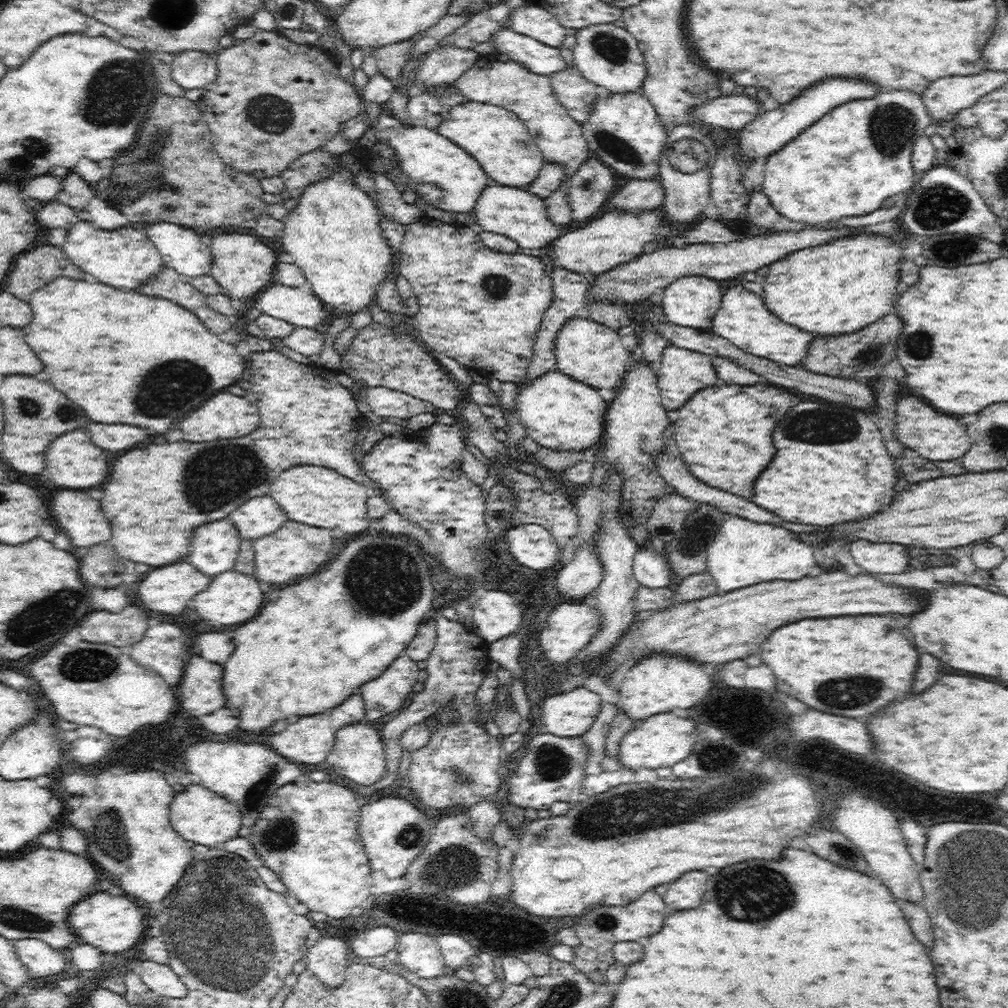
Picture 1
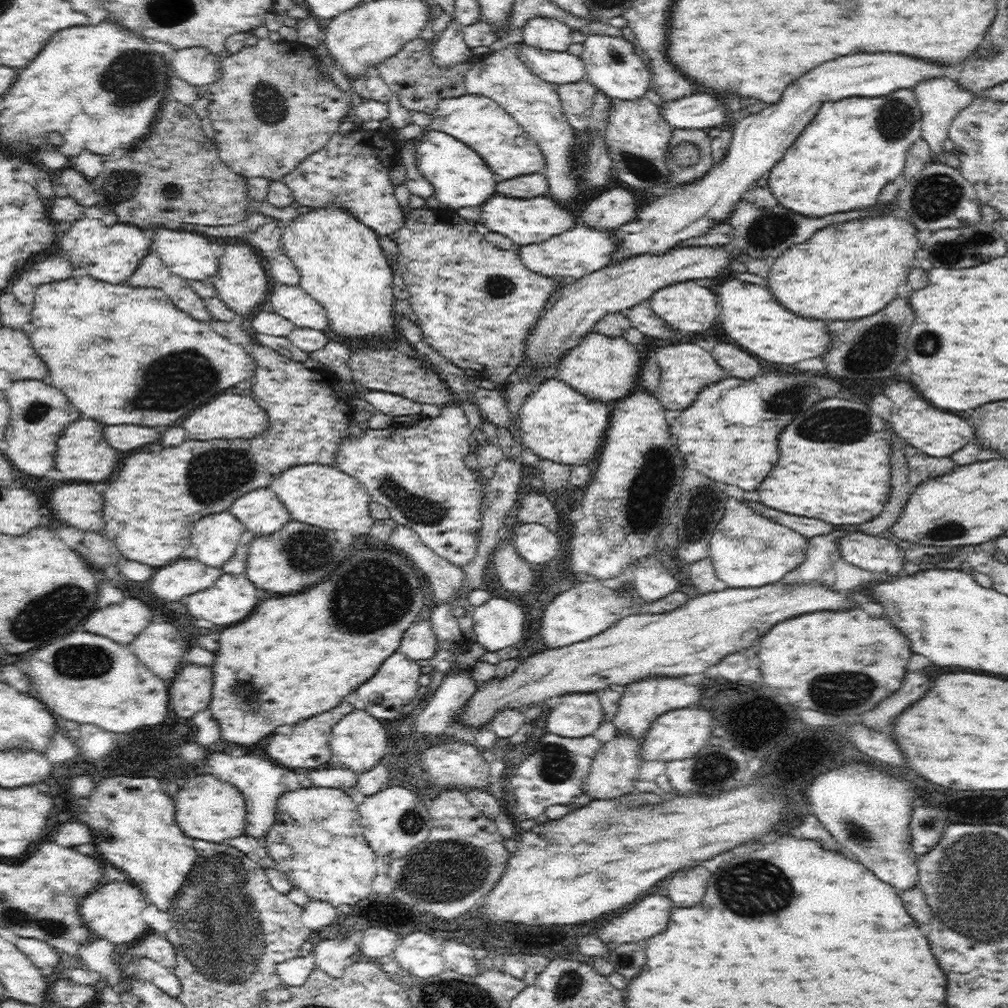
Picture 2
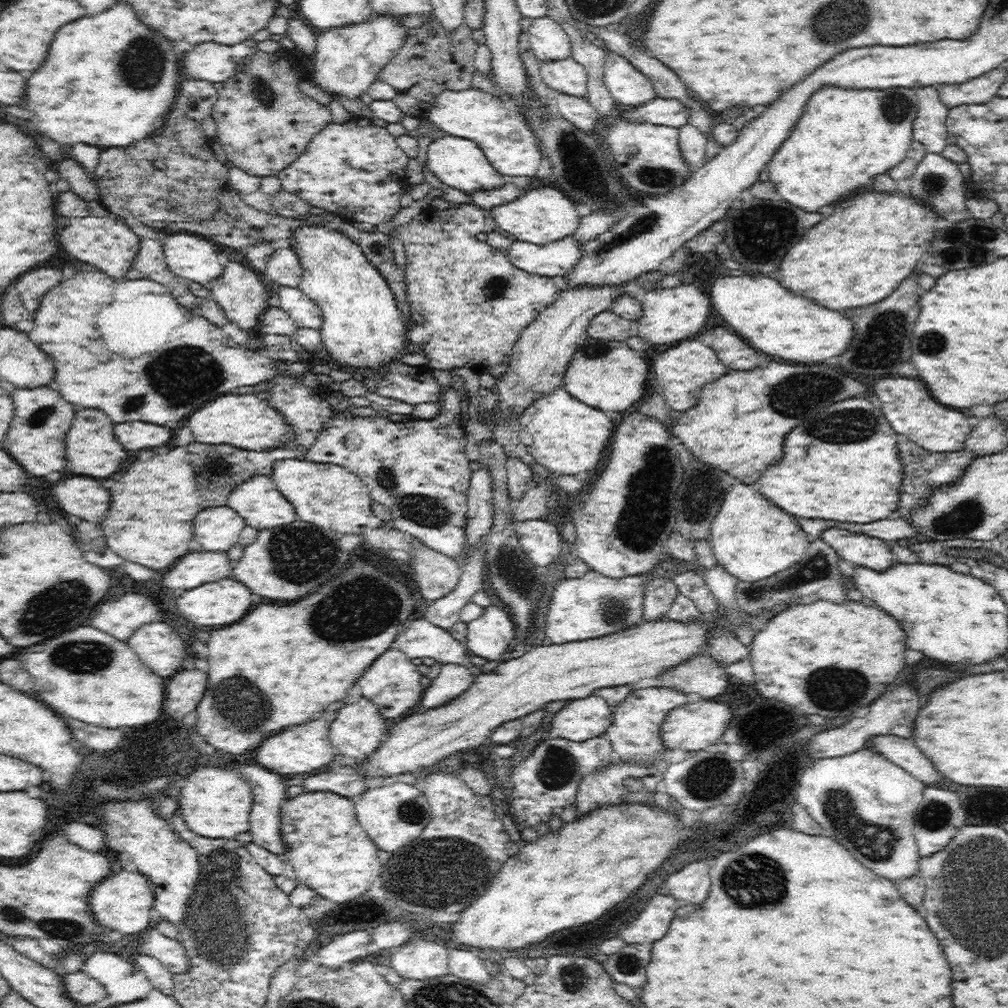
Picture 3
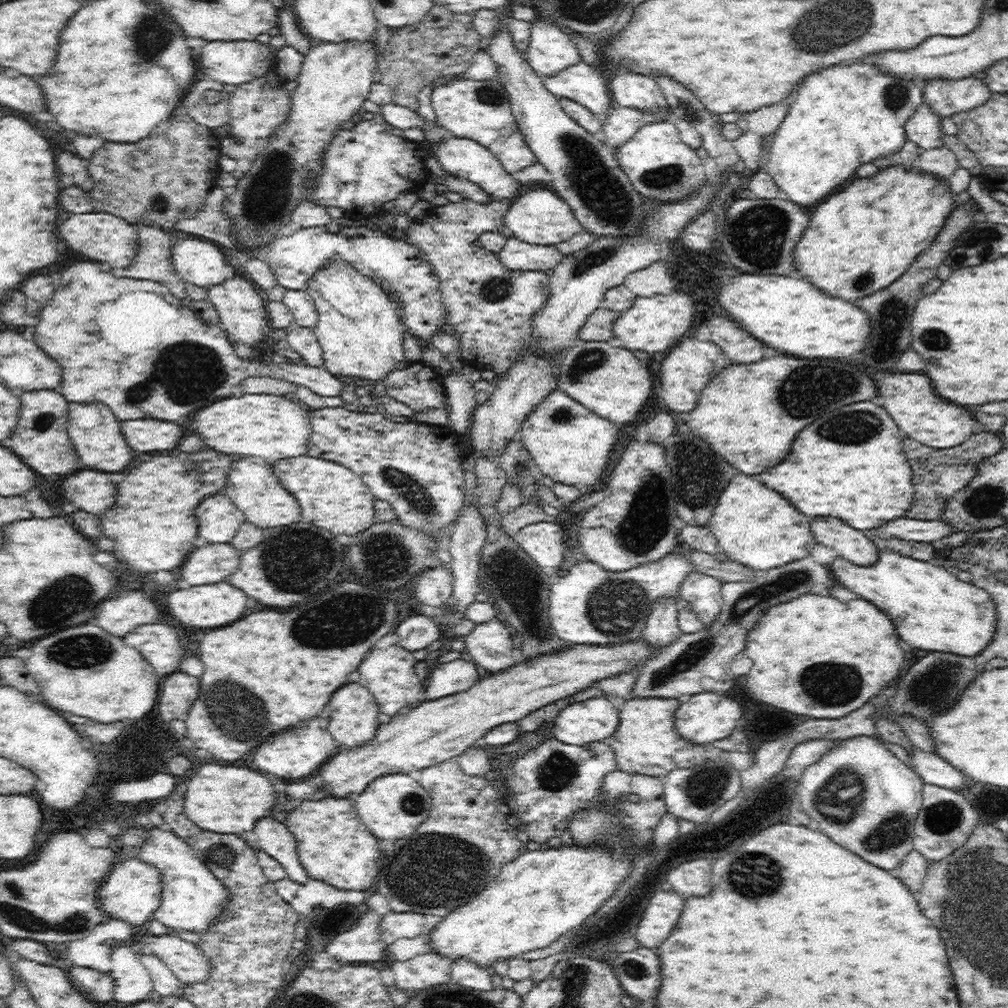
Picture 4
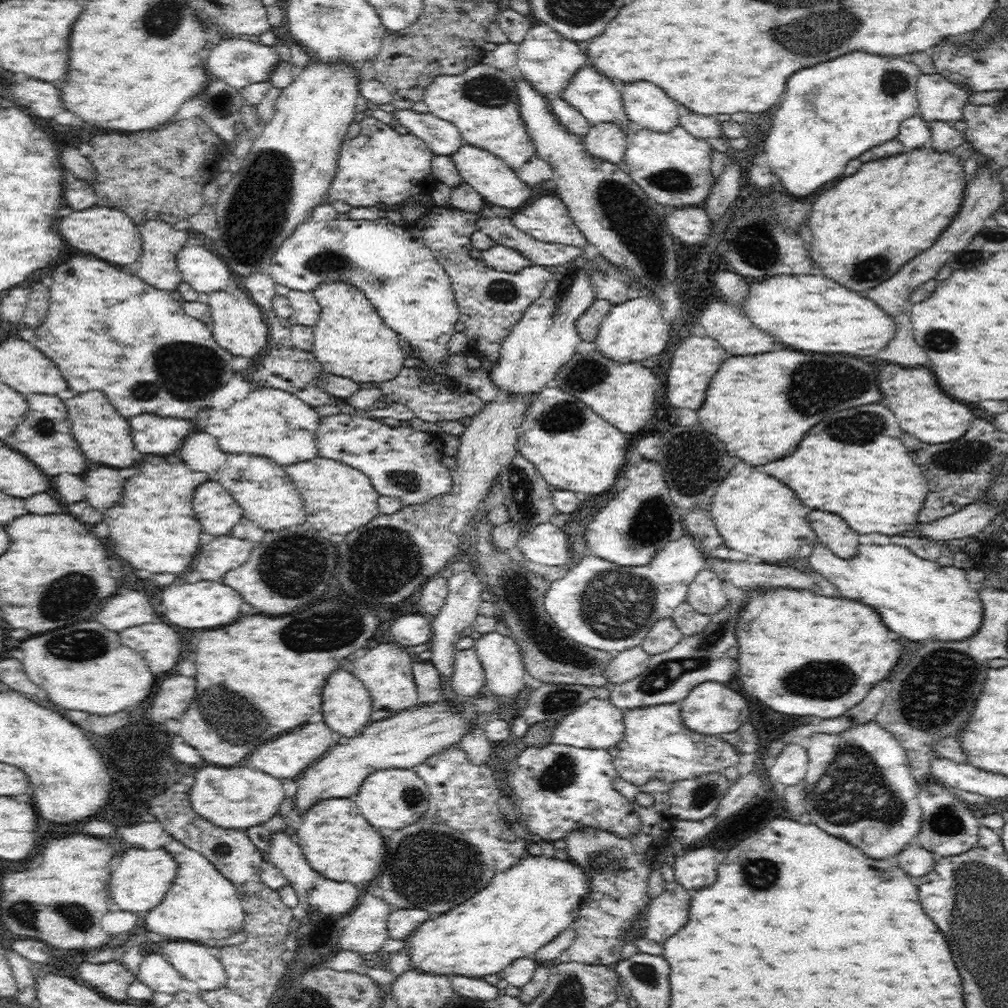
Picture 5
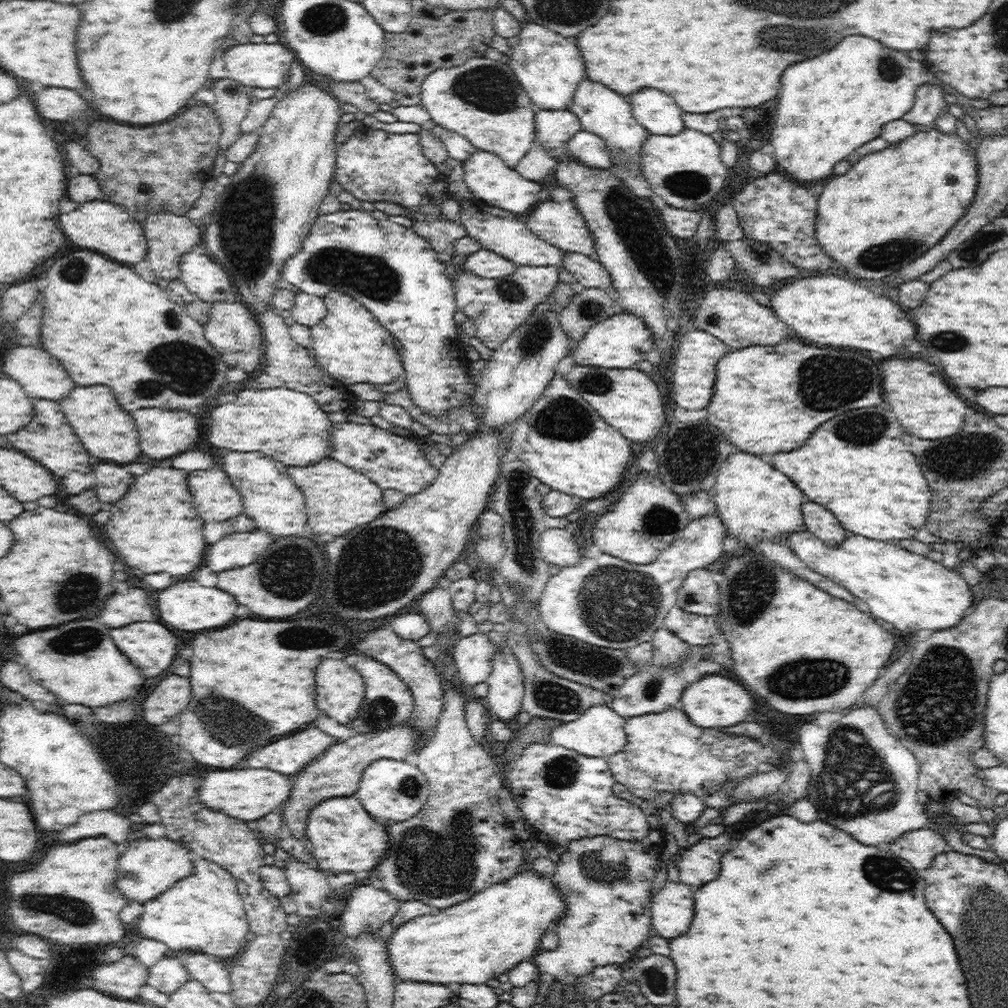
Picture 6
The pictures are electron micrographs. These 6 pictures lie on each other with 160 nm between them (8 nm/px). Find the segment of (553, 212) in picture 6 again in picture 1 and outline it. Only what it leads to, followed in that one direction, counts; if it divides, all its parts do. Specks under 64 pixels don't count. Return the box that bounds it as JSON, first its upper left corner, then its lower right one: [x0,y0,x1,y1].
[473,186,562,249]

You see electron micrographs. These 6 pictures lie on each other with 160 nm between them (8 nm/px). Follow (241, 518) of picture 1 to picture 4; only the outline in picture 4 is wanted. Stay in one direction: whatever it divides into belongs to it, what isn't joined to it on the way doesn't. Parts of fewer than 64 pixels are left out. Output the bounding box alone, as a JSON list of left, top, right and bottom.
[224,458,300,528]

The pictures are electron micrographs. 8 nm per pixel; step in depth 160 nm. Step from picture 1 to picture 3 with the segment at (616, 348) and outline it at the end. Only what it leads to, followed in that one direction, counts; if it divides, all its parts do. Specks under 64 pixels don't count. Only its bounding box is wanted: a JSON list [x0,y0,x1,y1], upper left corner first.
[561,337,650,418]

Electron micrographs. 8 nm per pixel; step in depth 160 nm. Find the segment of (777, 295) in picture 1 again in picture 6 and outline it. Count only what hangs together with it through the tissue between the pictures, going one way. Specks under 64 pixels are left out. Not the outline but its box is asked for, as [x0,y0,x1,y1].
[816,126,976,280]

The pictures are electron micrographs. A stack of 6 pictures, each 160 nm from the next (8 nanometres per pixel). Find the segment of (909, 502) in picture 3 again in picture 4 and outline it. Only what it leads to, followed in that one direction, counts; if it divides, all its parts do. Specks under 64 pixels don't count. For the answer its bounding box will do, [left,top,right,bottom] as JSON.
[904,432,1006,520]

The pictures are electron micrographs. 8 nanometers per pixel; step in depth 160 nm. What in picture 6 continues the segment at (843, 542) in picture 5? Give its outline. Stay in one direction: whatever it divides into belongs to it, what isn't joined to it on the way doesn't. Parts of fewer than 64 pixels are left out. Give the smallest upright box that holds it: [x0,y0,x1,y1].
[803,502,846,546]

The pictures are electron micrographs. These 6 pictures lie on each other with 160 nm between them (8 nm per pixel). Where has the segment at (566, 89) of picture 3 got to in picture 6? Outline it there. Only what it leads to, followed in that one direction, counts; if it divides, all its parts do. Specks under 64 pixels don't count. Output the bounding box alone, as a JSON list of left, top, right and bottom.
[569,76,649,175]

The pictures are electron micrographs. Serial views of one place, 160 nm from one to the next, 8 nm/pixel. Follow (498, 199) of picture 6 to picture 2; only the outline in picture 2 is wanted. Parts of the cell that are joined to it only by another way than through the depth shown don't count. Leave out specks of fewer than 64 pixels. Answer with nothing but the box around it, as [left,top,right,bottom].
[415,129,499,211]

